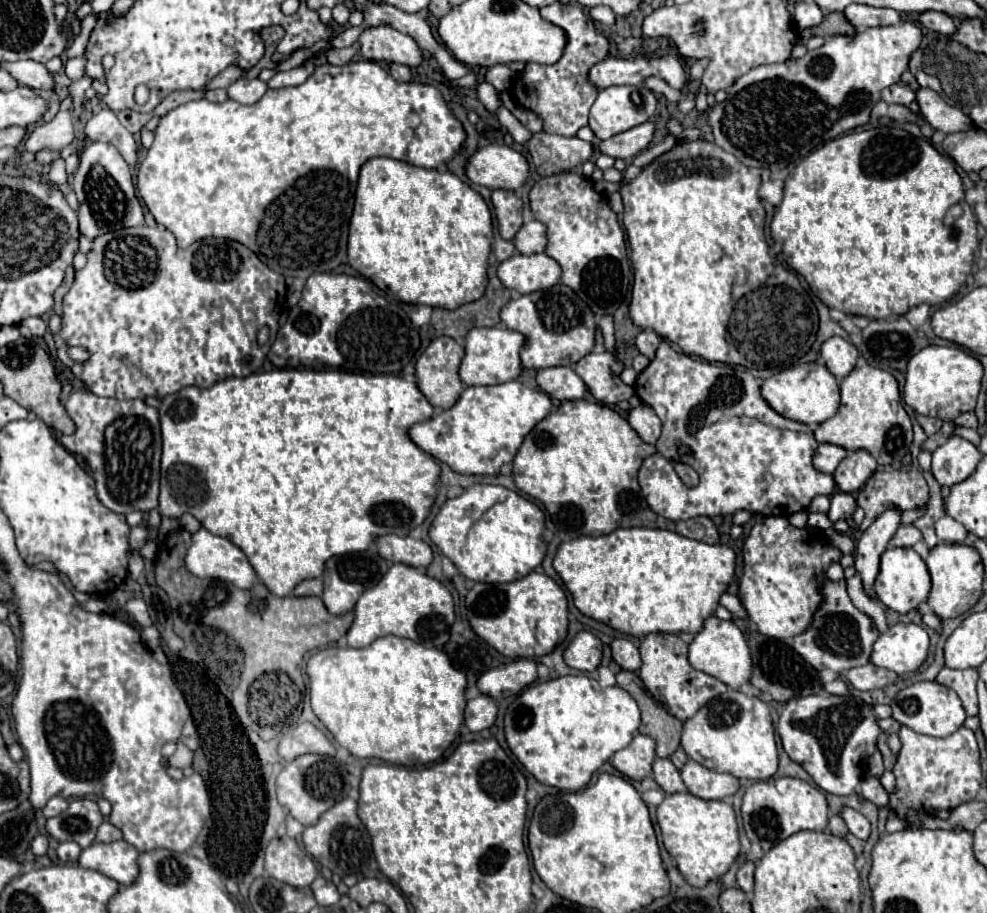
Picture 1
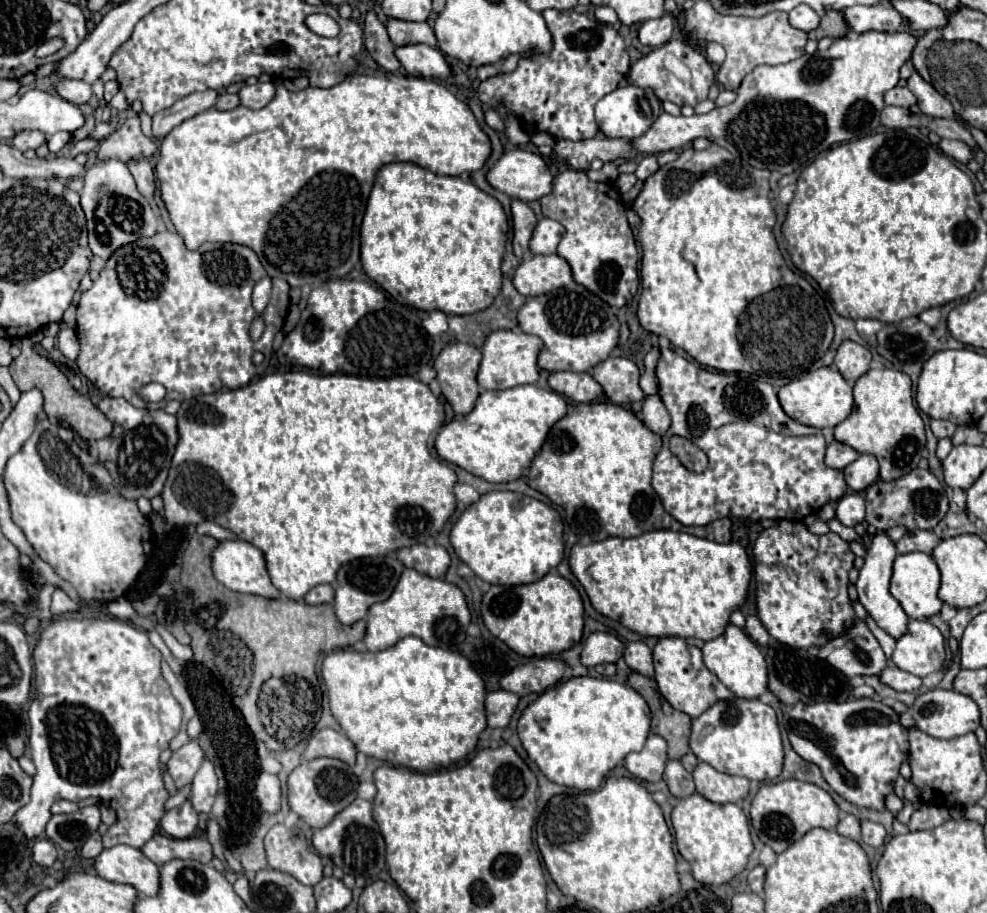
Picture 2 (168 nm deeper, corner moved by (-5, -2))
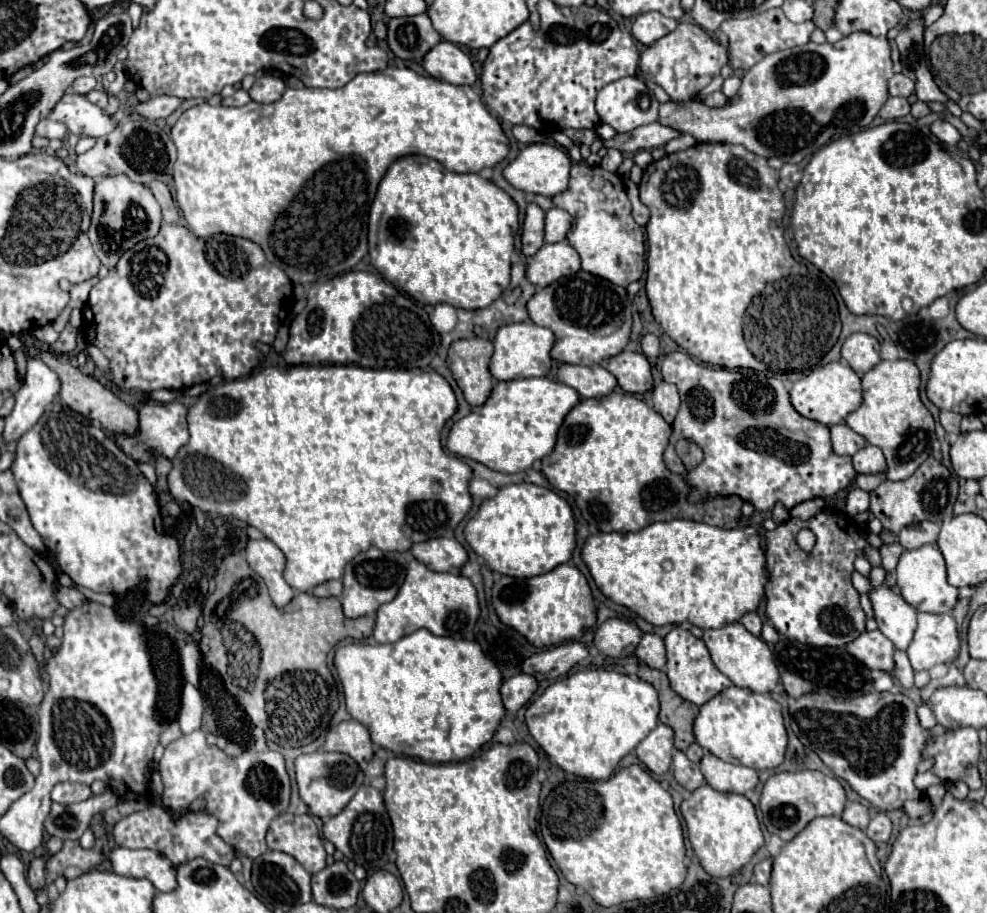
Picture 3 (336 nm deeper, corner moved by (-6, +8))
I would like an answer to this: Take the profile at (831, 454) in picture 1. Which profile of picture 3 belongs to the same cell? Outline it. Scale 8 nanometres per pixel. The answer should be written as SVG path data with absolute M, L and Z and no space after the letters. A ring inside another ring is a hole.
M834 424L830 432L832 432L832 450L840 456L852 456L866 446L866 440L854 430L850 430L846 424Z

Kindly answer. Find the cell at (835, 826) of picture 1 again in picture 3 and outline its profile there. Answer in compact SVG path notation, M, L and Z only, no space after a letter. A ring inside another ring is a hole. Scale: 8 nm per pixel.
M850 802L850 804L846 804L846 808L842 812L842 820L848 822L850 826L866 830L866 826L870 822L870 814L868 814L868 808L862 806L860 802Z

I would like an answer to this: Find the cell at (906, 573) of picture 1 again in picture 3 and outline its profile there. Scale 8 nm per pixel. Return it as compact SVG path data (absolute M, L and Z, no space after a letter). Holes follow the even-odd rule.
M932 544L902 552L896 568L896 588L902 594L902 598L918 612L932 612L932 614L950 612L958 600L958 590L950 586L946 580L946 566L942 552L938 546Z

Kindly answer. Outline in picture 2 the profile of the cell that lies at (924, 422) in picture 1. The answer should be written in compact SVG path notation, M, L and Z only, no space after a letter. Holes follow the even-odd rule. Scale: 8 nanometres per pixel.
M931 420L931 430L937 438L951 438L957 430L957 426L949 420Z

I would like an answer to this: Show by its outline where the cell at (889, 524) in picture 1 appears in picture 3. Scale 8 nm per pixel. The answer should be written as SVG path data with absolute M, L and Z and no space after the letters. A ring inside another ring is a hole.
M872 566L868 574L872 586L868 598L880 632L888 636L896 648L906 650L916 630L916 610L886 584L886 574L888 570L884 566Z

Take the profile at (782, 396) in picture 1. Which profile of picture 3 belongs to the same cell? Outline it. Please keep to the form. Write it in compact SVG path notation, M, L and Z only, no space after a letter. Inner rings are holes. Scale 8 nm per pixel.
M842 360L830 362L826 366L818 366L792 384L790 402L796 408L796 412L802 414L804 418L822 422L826 426L840 424L846 418L846 414L854 412L862 402L860 376Z

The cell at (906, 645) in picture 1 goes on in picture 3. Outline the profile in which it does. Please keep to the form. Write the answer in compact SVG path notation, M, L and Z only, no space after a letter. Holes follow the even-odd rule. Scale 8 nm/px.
M918 614L918 628L906 650L914 670L928 670L934 664L946 664L958 658L960 640L956 634L956 622L952 614Z

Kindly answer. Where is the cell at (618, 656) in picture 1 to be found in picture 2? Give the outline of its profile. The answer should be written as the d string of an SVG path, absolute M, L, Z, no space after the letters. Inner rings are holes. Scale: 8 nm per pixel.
M629 642L623 658L631 670L653 678L653 650L645 642Z

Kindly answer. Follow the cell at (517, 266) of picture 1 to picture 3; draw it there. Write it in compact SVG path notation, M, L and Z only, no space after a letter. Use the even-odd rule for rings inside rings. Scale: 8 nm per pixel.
M568 242L544 244L526 264L526 278L544 288L562 276L576 274L580 270L580 256Z

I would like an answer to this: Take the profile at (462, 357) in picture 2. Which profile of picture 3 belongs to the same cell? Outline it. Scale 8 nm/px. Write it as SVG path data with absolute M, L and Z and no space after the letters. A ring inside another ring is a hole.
M466 338L452 342L448 350L450 372L460 386L466 402L476 408L488 398L488 390L494 386L494 378L488 372L492 356L492 342L484 338Z

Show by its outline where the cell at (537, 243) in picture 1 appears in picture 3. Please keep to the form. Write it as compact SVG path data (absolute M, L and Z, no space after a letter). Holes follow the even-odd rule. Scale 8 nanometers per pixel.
M550 208L546 212L544 240L546 242L562 242L572 226L572 216L562 208Z

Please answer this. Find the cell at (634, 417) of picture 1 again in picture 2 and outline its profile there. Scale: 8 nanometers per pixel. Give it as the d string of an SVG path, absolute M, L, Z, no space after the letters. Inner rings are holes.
M647 396L643 402L643 424L655 434L663 436L671 426L671 416L661 400L661 396Z

